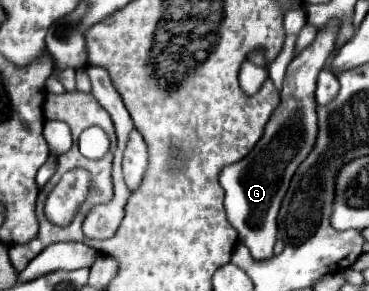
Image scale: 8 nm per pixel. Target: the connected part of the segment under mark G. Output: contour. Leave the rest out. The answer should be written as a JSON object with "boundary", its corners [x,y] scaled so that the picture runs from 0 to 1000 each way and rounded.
{"boundary":[[[889,72],[824,168],[813,175],[775,237],[770,292],[764,292],[764,347],[759,368],[743,375],[732,416],[721,423],[721,450],[694,505],[661,540],[650,560],[607,574],[596,595],[596,636],[612,656],[612,732],[623,773],[645,794],[650,828],[678,856],[694,897],[743,883],[743,835],[753,808],[753,718],[780,656],[780,629],[808,581],[808,567],[835,540],[856,491],[862,464],[862,402],[856,402],[854,313],[859,271],[900,179],[919,103],[919,72]]]}

